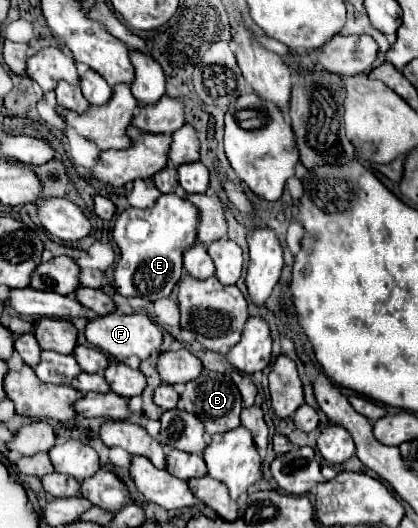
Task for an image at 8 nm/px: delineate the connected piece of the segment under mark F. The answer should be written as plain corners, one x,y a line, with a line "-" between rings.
112,312
106,316
98,316
88,322
86,326
86,340
100,348
102,352
114,356
116,360
124,362
130,356
138,356
140,360
146,360
154,350
162,344
162,330
152,322
146,314
120,314

